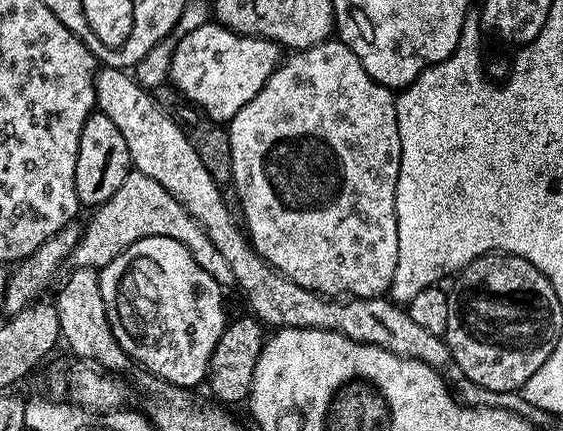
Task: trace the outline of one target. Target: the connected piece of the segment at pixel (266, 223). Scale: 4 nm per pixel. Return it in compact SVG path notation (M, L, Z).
M330 37L323 43L317 43L313 47L308 47L302 51L293 51L280 65L278 65L271 73L271 77L267 77L267 81L263 85L263 89L259 89L259 93L255 93L255 97L251 101L247 101L247 105L243 105L243 109L239 109L239 113L235 113L235 117L230 119L227 124L229 132L229 140L231 141L231 169L233 170L232 190L237 190L237 199L241 202L241 211L245 214L244 226L247 228L247 234L253 244L254 249L268 261L282 275L287 276L291 281L295 281L303 289L311 289L317 291L320 295L326 297L352 297L354 299L375 299L384 296L388 292L391 281L395 277L395 265L399 257L399 225L397 224L397 214L395 213L395 189L399 181L399 161L401 160L401 142L399 141L399 125L397 124L397 101L394 92L388 87L379 85L369 74L367 69L363 69L363 65L359 61L359 57L355 57L355 53L351 53L351 49L347 44L342 43L336 37Z

